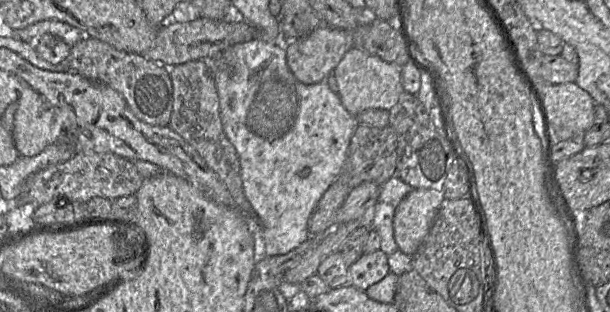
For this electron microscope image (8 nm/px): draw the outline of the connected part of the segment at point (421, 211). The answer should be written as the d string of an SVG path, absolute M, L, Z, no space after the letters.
M416 188L400 201L393 218L393 233L399 250L410 257L416 253L443 199L442 191Z

